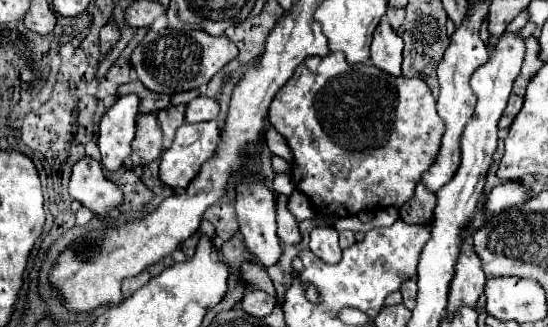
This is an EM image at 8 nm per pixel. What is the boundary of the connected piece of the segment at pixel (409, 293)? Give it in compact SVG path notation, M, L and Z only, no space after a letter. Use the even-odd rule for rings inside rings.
M405 281L403 289L401 289L401 295L403 295L403 305L413 311L415 299L417 299L417 283L415 281Z

